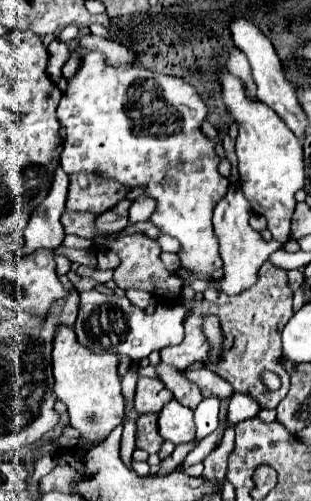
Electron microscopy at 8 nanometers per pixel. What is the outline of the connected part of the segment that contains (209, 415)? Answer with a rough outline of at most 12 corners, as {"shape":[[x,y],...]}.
{"shape":[[205,398],[195,410],[195,440],[219,426],[219,402]]}

